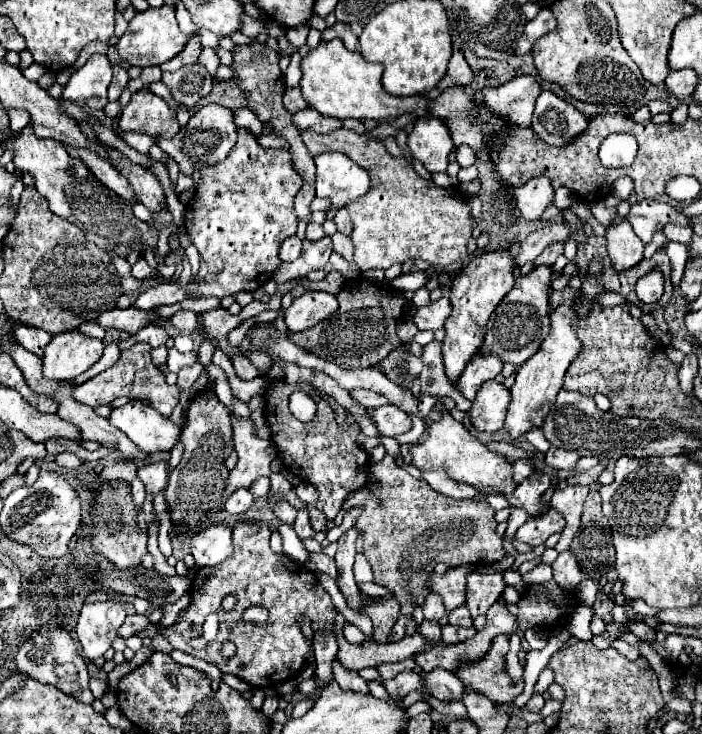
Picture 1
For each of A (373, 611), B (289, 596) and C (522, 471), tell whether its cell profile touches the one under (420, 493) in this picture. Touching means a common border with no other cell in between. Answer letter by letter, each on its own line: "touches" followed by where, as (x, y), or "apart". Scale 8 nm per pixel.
A: touches (399, 603)
B: apart
C: apart

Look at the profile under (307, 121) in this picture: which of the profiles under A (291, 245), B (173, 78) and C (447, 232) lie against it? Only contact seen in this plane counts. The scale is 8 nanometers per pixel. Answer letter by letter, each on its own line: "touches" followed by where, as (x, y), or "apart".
A: apart
B: apart
C: touches (321, 133)

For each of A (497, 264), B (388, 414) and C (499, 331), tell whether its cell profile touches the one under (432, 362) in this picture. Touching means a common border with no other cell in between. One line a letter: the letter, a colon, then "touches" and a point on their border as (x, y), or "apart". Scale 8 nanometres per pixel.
A: touches (444, 366)
B: apart
C: apart

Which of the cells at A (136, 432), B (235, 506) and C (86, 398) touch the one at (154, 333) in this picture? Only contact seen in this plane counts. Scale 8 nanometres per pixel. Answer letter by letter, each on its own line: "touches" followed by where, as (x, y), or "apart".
A: apart
B: apart
C: touches (137, 342)

